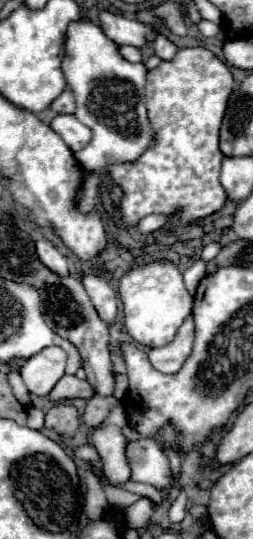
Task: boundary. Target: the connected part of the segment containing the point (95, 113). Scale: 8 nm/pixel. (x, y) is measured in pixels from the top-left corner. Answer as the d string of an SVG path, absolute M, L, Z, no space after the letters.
M76 19L66 31L66 57L62 73L76 99L76 117L92 129L92 141L86 149L74 153L88 171L98 171L110 163L134 161L152 141L152 129L144 105L144 81L148 69L154 69L160 57L152 55L146 65L130 63L120 55L120 47L104 37L102 29L92 21Z

